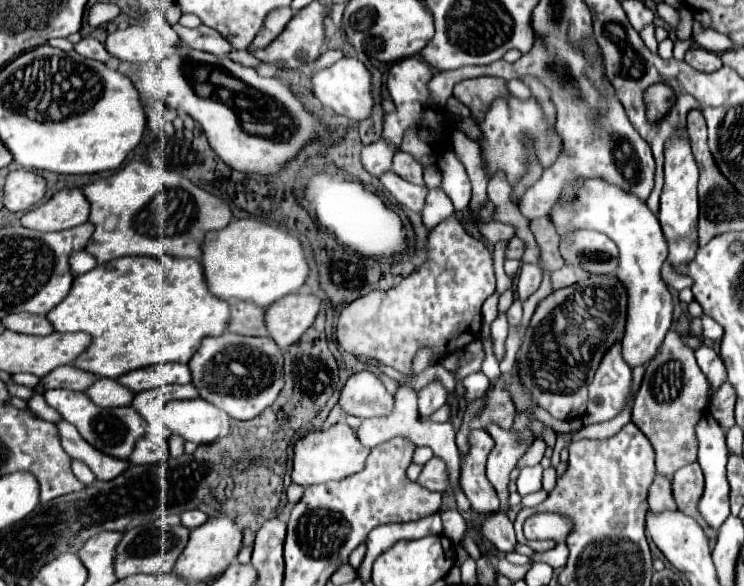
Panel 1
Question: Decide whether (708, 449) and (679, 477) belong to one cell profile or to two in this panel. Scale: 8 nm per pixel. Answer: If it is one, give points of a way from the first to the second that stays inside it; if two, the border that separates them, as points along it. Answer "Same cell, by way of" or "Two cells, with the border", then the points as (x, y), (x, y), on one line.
Two cells, with the border (698, 461), (704, 476), (704, 492), (698, 503), (698, 513), (700, 514), (700, 520)

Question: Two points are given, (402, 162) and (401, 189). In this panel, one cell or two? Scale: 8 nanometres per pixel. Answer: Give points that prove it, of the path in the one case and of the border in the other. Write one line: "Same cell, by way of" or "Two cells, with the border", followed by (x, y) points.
Two cells, with the border (391, 171), (398, 174), (403, 180), (407, 180), (407, 182), (412, 182), (419, 186), (425, 185)

